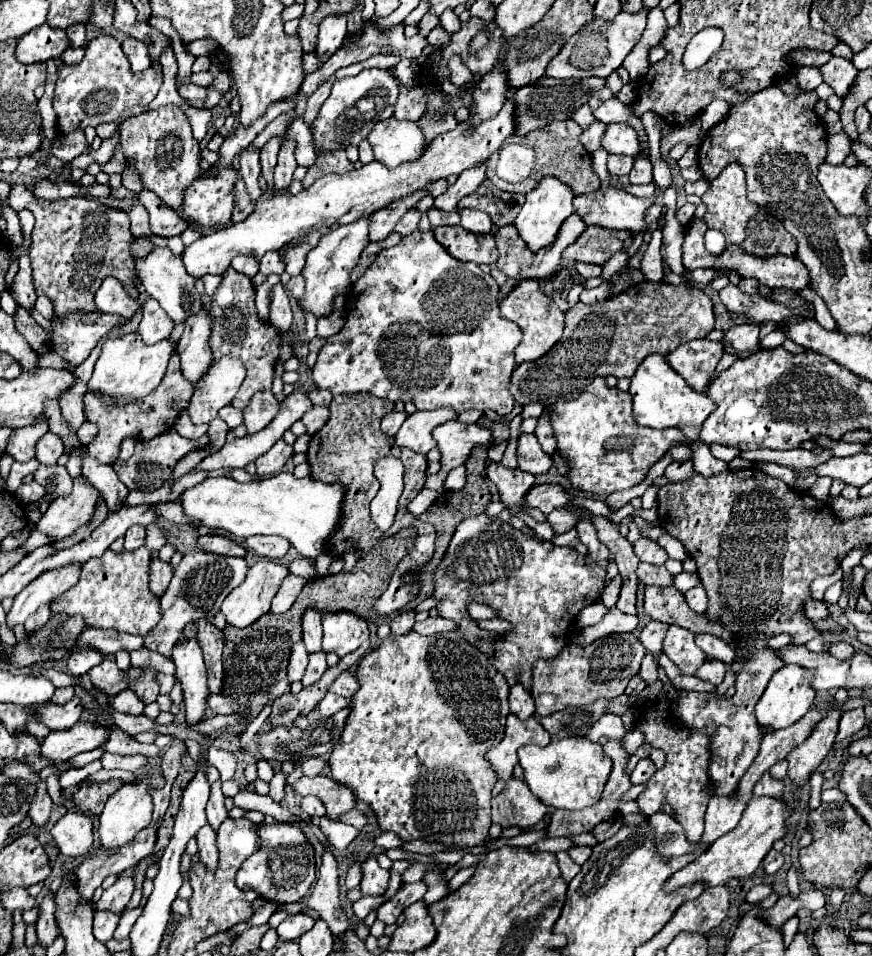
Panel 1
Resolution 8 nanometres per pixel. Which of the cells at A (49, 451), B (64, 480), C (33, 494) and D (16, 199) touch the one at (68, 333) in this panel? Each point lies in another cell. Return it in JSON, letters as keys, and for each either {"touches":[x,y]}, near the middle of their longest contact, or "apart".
{"A":"apart","B":"apart","C":"apart","D":{"touches":[75,311]}}

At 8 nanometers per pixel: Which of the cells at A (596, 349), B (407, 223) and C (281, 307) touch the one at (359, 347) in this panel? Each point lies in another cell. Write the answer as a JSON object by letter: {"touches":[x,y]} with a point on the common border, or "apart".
{"A":{"touches":[509,385]},"B":{"touches":[410,233]},"C":"apart"}

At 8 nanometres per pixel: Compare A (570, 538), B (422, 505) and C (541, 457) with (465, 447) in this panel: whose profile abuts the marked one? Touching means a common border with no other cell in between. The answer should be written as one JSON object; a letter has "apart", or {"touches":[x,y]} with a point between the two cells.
{"A":"apart","B":{"touches":[432,489]},"C":"apart"}

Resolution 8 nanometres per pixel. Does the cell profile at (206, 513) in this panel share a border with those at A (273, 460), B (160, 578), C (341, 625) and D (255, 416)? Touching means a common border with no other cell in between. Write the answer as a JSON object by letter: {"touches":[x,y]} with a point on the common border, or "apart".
{"A":{"touches":[270,475]},"B":"apart","C":"apart","D":"apart"}

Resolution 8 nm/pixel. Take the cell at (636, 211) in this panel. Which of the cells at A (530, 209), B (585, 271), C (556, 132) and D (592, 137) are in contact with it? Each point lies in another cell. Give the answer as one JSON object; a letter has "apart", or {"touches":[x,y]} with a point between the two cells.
{"A":{"touches":[572,204]},"B":"apart","C":{"touches":[587,193]},"D":"apart"}

